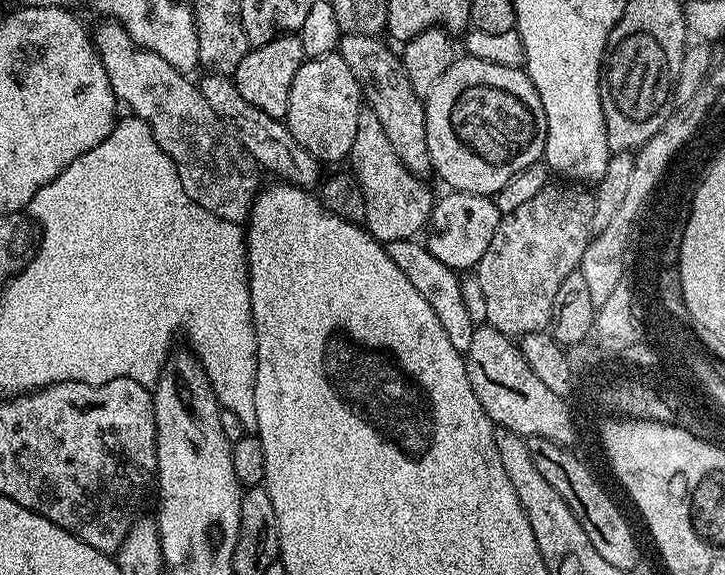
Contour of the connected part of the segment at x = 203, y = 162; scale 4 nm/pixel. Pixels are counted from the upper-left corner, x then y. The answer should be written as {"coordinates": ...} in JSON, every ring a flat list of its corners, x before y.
{"coordinates":[[111,18,101,19,101,24,91,29,92,43,96,45,96,52,100,56,102,66,106,70,106,78,110,78,112,93,116,95,121,105,128,107,127,111,150,126,154,134,154,142,170,158,170,162,178,170,178,178,182,182,182,190,190,194,202,210,210,210,218,218,226,222,243,225,247,221,248,213,261,187,262,169,251,154,244,149,236,133,224,121,210,110,210,102,202,98,199,87,190,82,191,79,174,68,165,58,148,49,140,48,131,40,124,26,119,21]]}

